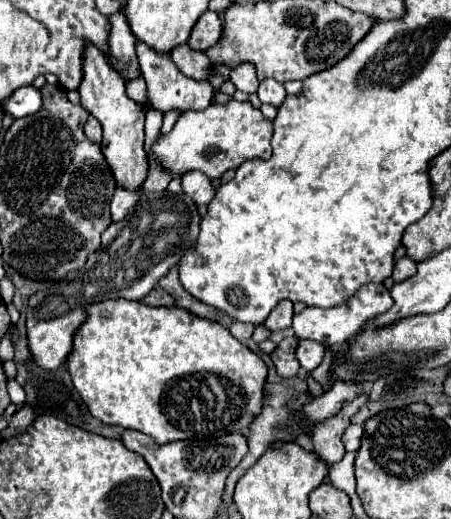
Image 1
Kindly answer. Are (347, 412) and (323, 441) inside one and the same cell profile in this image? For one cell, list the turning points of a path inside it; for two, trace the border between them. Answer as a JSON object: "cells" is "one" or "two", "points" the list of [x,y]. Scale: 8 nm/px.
{"cells":"one","points":[[338,427]]}

